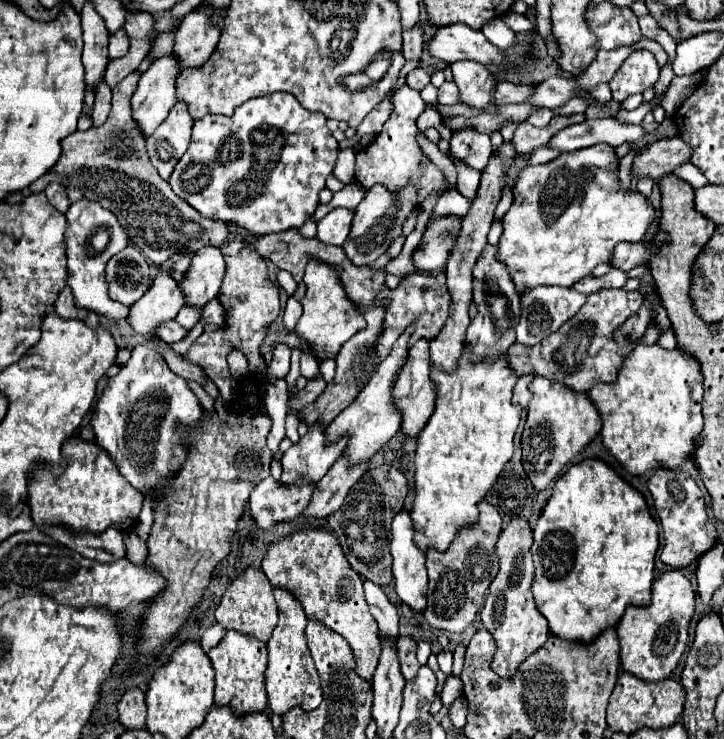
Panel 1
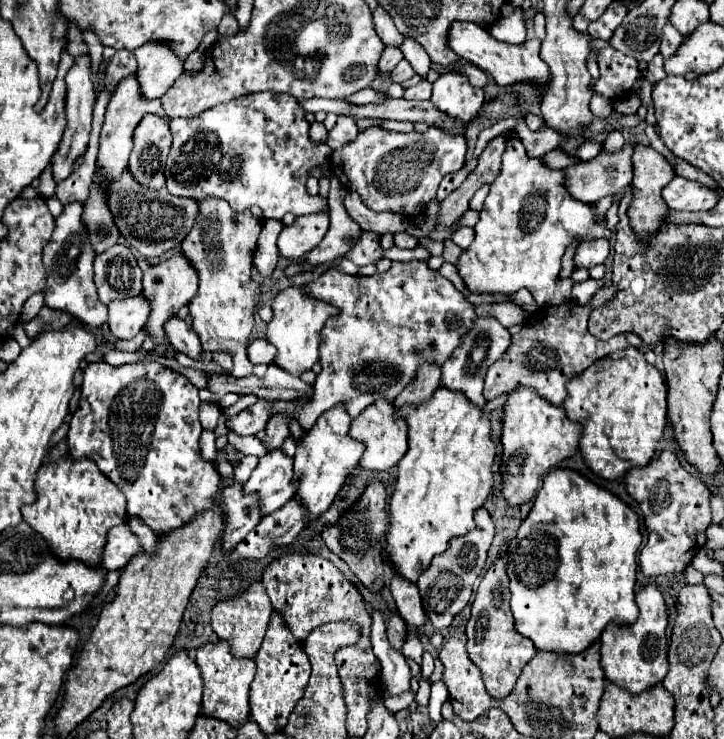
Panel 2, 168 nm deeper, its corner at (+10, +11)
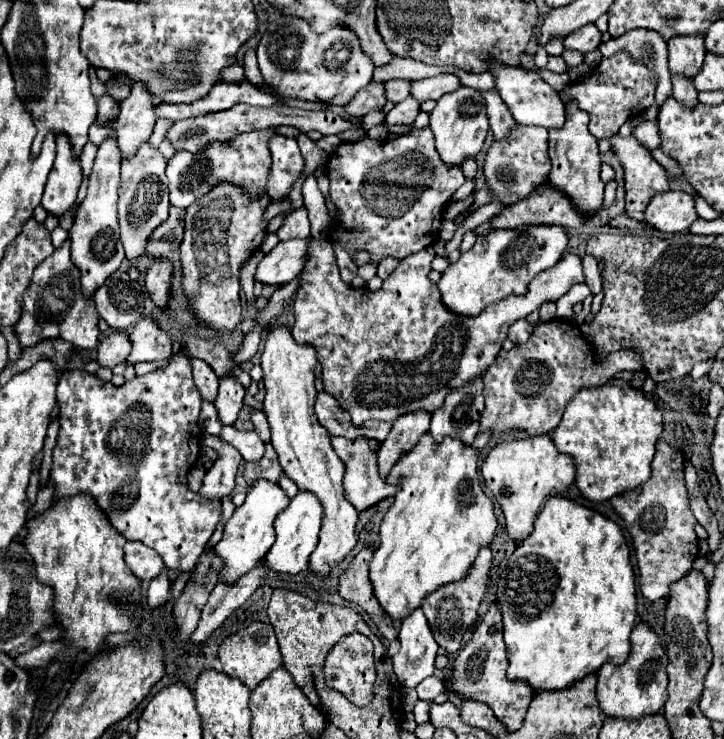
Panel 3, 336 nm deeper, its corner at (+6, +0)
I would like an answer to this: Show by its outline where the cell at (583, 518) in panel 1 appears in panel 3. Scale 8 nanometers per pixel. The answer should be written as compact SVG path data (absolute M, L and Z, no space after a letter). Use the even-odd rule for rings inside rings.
M550 496L544 504L544 510L538 514L538 518L534 522L532 534L514 550L508 564L504 564L504 568L500 570L500 580L496 582L496 586L498 586L496 600L498 600L502 616L504 616L504 642L508 644L508 660L510 660L508 678L522 678L534 690L560 690L560 688L566 688L566 686L574 684L576 680L584 678L584 674L596 672L608 660L614 664L622 664L628 658L630 632L636 622L636 584L634 584L634 570L632 570L632 562L630 562L630 548L626 544L622 528L616 522L608 520L606 516L594 512L592 508L586 508L564 496Z

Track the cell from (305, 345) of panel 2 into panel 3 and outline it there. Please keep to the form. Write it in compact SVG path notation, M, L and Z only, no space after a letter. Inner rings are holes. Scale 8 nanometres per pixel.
M284 324L268 326L268 338L262 352L262 370L264 370L264 408L262 412L268 418L272 430L272 446L278 452L278 460L282 470L298 484L300 490L316 492L320 502L324 504L324 524L320 530L320 544L316 552L312 552L310 570L326 576L336 564L344 560L344 556L356 544L356 520L358 512L352 502L344 494L344 462L334 452L330 444L328 430L320 424L314 414L314 370L318 366L318 352L312 344L298 344L292 336L292 330Z

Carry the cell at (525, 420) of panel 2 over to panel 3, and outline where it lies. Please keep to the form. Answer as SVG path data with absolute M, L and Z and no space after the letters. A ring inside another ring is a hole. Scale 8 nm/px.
M540 434L504 440L502 444L496 444L482 464L482 476L496 502L502 506L508 536L512 536L512 540L522 542L530 536L532 524L544 500L548 496L564 492L574 482L576 466L574 458L562 454L548 434Z

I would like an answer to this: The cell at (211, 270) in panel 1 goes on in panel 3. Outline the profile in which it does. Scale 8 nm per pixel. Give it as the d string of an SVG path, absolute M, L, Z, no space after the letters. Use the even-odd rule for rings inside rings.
M144 316L132 330L132 352L128 356L128 370L124 372L126 380L132 380L136 374L132 366L136 362L164 362L172 358L172 340L164 328L158 326L158 322L150 316Z

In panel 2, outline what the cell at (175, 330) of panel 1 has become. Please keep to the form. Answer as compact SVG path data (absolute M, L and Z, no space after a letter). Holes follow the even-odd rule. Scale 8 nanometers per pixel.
M172 317L166 325L164 325L164 331L166 331L166 337L170 339L172 347L184 355L188 355L190 359L194 361L200 361L202 359L202 349L200 349L200 337L196 337L194 329L178 319L178 317Z

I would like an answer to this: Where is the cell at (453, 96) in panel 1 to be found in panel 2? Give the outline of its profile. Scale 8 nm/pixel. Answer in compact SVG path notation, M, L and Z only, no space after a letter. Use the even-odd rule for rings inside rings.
M422 81L414 87L408 87L404 91L404 99L430 99L430 93L432 93L432 83Z

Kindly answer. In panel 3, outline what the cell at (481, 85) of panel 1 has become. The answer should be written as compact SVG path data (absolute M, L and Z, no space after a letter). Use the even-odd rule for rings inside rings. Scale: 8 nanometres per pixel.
M460 88L456 92L444 94L436 108L430 112L430 128L436 138L436 150L440 152L440 158L446 164L462 164L464 158L476 156L482 150L486 132L488 132L488 116L486 116L486 104L478 90L474 88Z

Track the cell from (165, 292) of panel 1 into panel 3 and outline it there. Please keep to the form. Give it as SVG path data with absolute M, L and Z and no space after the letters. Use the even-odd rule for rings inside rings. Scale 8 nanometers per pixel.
M112 332L98 344L98 362L100 366L114 368L116 364L124 362L132 350L132 342L128 332Z

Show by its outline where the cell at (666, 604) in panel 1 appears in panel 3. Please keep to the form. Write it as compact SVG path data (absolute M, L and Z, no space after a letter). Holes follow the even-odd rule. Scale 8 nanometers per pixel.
M638 622L630 636L632 650L624 664L604 664L598 670L598 686L596 696L600 702L600 708L606 716L612 718L642 718L646 714L656 714L662 710L666 702L666 686L668 686L668 656L664 646L660 644L658 634L644 622Z

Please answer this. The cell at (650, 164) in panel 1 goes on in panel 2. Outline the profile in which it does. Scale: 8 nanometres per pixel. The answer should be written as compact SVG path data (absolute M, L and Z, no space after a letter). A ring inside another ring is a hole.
M624 145L622 151L616 155L608 155L604 151L600 157L596 157L592 161L586 161L586 163L582 161L578 165L566 167L564 169L564 175L566 175L564 183L568 185L568 193L572 197L576 197L576 201L584 201L586 205L594 205L602 197L622 191L632 181L632 151L634 151L634 145Z

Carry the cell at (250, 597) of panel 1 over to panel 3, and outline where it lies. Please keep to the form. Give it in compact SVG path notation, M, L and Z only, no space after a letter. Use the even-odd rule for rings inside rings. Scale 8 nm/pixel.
M272 626L262 630L262 642L254 636L242 636L242 632L228 636L220 644L218 658L222 670L228 676L240 678L250 690L254 690L282 662Z

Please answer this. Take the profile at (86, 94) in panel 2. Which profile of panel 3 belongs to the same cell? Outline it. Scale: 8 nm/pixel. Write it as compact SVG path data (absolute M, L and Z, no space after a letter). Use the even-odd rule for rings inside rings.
M64 132L56 136L56 144L58 154L46 182L42 206L46 208L46 212L62 216L76 202L78 188L82 184L82 166Z

